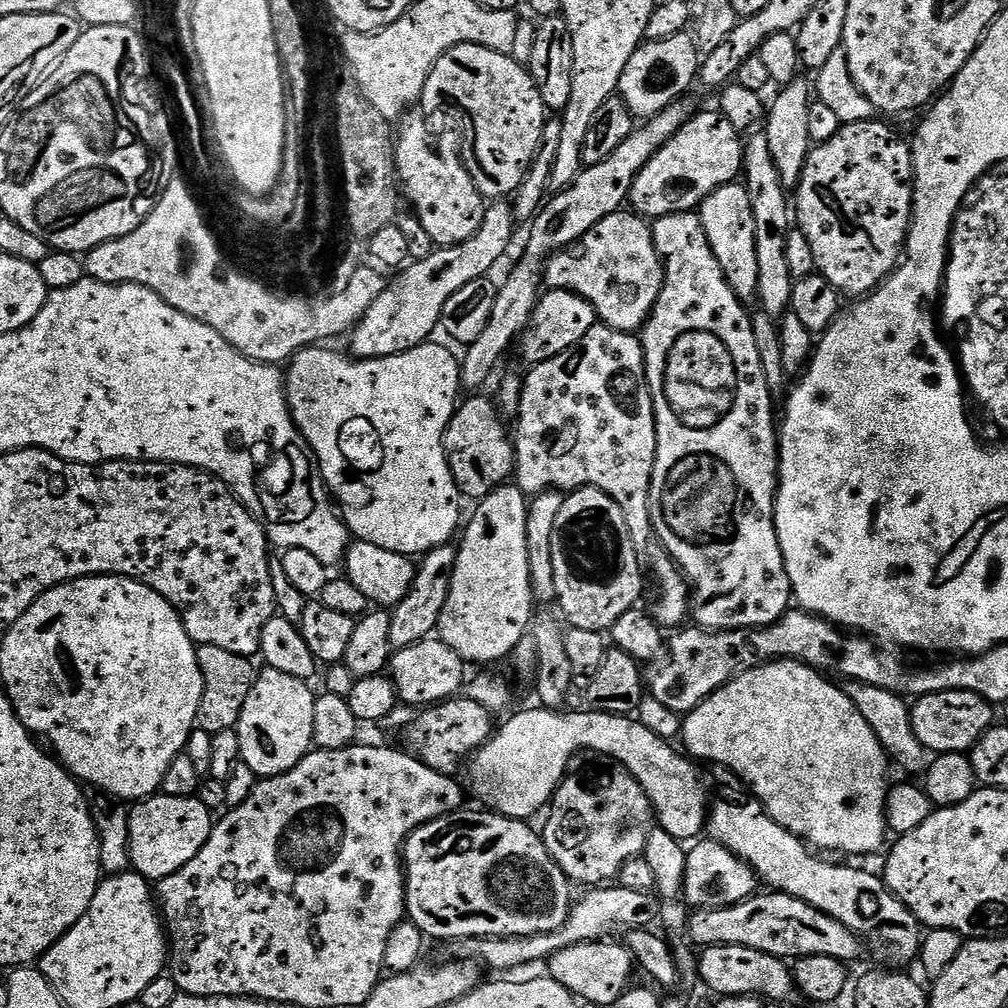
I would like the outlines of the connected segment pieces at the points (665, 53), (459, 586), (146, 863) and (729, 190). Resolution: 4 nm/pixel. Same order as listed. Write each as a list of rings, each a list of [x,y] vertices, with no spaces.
[[[687,31],[674,34],[670,38],[647,41],[641,44],[638,50],[634,50],[630,62],[626,62],[618,94],[632,111],[633,117],[656,116],[662,110],[666,110],[666,106],[681,99],[691,84],[697,83],[701,63],[700,49]]]
[[[501,486],[485,496],[475,505],[476,513],[472,521],[463,529],[464,538],[456,548],[456,565],[452,575],[450,594],[446,606],[440,615],[439,639],[450,650],[457,652],[469,665],[492,664],[503,656],[511,657],[515,653],[519,640],[529,635],[534,619],[532,604],[532,579],[530,562],[526,554],[526,518],[529,501],[523,492],[515,486]]]
[[[157,794],[141,800],[129,811],[132,868],[149,882],[173,876],[206,846],[212,833],[214,812],[196,796],[174,798]]]
[[[743,183],[718,186],[718,190],[711,192],[700,203],[698,215],[702,230],[706,230],[710,250],[714,250],[714,258],[718,258],[722,274],[726,274],[726,282],[730,282],[730,290],[734,290],[745,306],[755,305],[758,294],[758,246],[754,239],[754,209],[750,207],[750,194]]]

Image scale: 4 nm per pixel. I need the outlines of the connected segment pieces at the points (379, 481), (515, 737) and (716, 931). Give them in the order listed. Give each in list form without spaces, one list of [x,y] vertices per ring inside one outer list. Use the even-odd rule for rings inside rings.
[[[425,342],[418,345],[417,348],[411,348],[408,352],[377,360],[361,360],[348,354],[343,356],[342,353],[335,352],[332,346],[309,346],[296,353],[286,368],[286,391],[292,420],[311,446],[312,452],[320,464],[324,486],[334,497],[335,503],[342,513],[342,519],[348,526],[349,533],[356,540],[365,540],[374,546],[382,546],[382,550],[397,552],[409,558],[423,557],[425,552],[449,543],[453,539],[451,536],[455,534],[456,527],[458,527],[457,532],[461,527],[460,500],[462,501],[462,493],[459,484],[452,476],[452,467],[448,465],[448,454],[444,450],[444,432],[448,428],[448,423],[452,421],[452,415],[456,413],[458,401],[461,399],[460,360],[457,353],[455,356],[450,349],[432,343]]]
[[[535,707],[510,717],[501,728],[499,725],[493,731],[491,738],[476,751],[475,756],[471,757],[472,788],[476,791],[477,798],[484,803],[481,805],[487,806],[501,816],[508,816],[511,820],[531,821],[533,819],[531,816],[538,815],[540,811],[541,815],[551,805],[556,789],[560,787],[565,776],[569,775],[568,763],[575,758],[576,752],[585,748],[588,752],[609,756],[612,759],[609,761],[615,762],[636,779],[650,798],[655,823],[662,831],[681,842],[695,841],[705,831],[710,795],[708,796],[703,782],[700,781],[700,772],[695,768],[697,765],[679,747],[671,748],[673,745],[669,741],[651,732],[632,716],[619,716],[591,710],[568,712],[569,710]]]
[[[768,890],[765,893],[765,896],[753,894],[738,904],[731,904],[729,908],[701,908],[693,911],[686,929],[687,935],[692,935],[691,943],[699,946],[750,946],[750,950],[762,950],[762,954],[781,958],[829,956],[853,962],[863,954],[865,941],[842,926],[842,922],[784,892]]]

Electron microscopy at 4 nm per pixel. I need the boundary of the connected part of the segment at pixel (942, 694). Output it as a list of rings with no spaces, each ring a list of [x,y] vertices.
[[[946,688],[939,692],[931,692],[921,696],[911,705],[911,710],[914,734],[918,734],[918,740],[932,754],[941,752],[971,753],[973,746],[988,733],[989,728],[997,723],[997,709],[994,705],[978,694],[967,692],[965,688]]]

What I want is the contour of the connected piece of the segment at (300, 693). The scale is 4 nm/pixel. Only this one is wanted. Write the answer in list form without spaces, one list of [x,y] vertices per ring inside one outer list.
[[[269,667],[263,671],[252,684],[250,698],[246,698],[246,706],[242,706],[242,718],[235,726],[242,742],[241,761],[250,766],[258,778],[289,772],[301,758],[313,751],[314,706],[317,698],[317,693],[311,692],[305,681]]]

